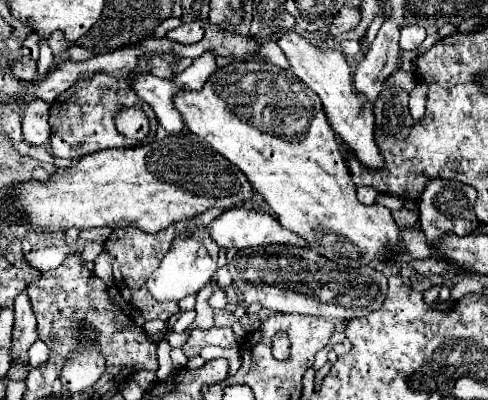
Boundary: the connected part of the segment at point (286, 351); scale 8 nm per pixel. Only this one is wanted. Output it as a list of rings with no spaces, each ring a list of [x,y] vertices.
[[[278,332],[276,338],[272,340],[272,354],[276,360],[286,360],[290,356],[290,342],[287,335],[283,332]]]

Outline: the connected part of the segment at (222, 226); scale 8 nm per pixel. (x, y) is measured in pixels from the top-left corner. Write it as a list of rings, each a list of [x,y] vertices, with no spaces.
[[[230,208],[226,210],[222,216],[218,216],[212,224],[210,224],[210,230],[212,230],[212,240],[218,244],[218,246],[226,246],[226,248],[238,248],[238,250],[244,250],[244,248],[258,248],[258,246],[266,246],[266,244],[288,244],[288,246],[298,246],[298,248],[306,248],[308,244],[296,236],[294,232],[286,230],[280,226],[280,222],[270,216],[268,212],[264,210],[246,210],[246,208]]]

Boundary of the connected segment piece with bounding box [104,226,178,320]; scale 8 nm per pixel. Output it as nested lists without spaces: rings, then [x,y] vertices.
[[[170,226],[156,234],[146,234],[146,232],[140,232],[138,228],[120,228],[120,230],[112,230],[112,234],[104,240],[104,248],[112,256],[112,274],[114,274],[116,286],[122,292],[122,298],[130,306],[138,308],[146,320],[152,320],[152,318],[168,320],[168,316],[178,312],[178,304],[160,304],[158,300],[152,300],[152,294],[146,288],[148,276],[160,266],[160,260],[166,256],[174,236],[176,236],[176,226]]]

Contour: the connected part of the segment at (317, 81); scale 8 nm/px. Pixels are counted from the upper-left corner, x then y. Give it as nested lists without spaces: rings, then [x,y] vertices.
[[[294,30],[284,32],[284,36],[278,40],[278,46],[284,50],[292,72],[312,90],[318,94],[326,120],[330,128],[334,128],[334,134],[340,138],[340,142],[352,152],[366,168],[380,170],[384,166],[384,158],[374,142],[374,114],[372,104],[362,102],[356,92],[352,92],[352,72],[342,56],[342,52],[336,50],[322,50],[314,44],[310,44],[306,38],[296,34]]]

